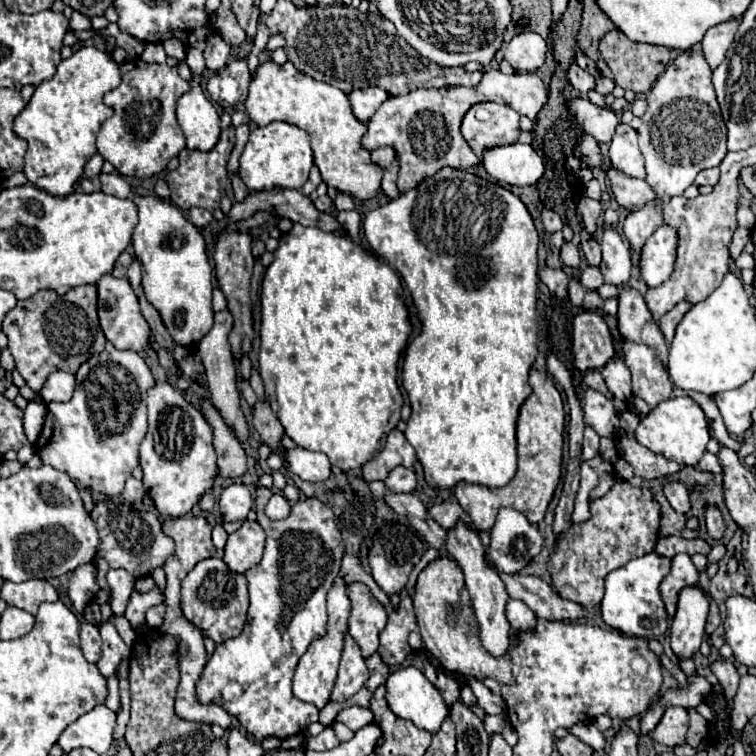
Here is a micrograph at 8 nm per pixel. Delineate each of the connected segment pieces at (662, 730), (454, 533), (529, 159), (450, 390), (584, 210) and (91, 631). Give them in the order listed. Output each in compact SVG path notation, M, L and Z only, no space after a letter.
M669 706L659 720L657 728L651 732L651 738L663 746L677 746L685 742L685 734L689 728L689 714L681 706Z
M457 522L453 528L447 530L447 552L449 556L453 556L457 560L457 564L461 566L463 574L465 574L465 584L467 590L471 594L473 600L473 612L479 624L479 640L485 646L485 650L499 658L505 656L509 650L509 634L511 634L511 624L505 618L505 604L509 600L509 594L505 590L503 580L499 578L499 574L487 566L485 562L485 548L479 540L479 534L475 530L467 530L463 522Z
M519 142L485 150L481 164L497 182L511 186L535 184L543 176L541 156L531 146Z
M441 168L439 172L435 172L435 176L429 176L421 184L417 184L415 188L403 192L399 198L367 212L365 220L363 220L363 230L365 230L365 238L371 246L371 250L375 254L387 258L389 264L393 264L393 268L403 278L407 290L411 292L413 304L415 304L419 320L421 320L421 332L415 336L415 340L409 342L409 346L405 350L401 380L403 380L403 388L407 390L411 410L413 410L413 414L407 422L405 438L415 448L417 458L423 464L425 480L437 488L453 488L459 480L467 480L471 484L481 484L481 486L489 486L489 488L505 486L515 476L515 470L517 470L515 424L517 424L521 404L531 394L527 374L529 374L529 368L537 356L535 304L537 304L537 282L539 282L539 276L537 276L537 270L539 270L539 260L537 260L539 234L535 230L535 224L533 224L533 218L531 218L527 206L511 190L507 190L495 182L489 182L481 176L467 172L467 170Z
M581 198L577 204L577 211L582 216L585 230L589 234L595 234L595 230L597 230L597 218L603 212L601 202L599 200L593 200L593 198Z
M81 624L81 650L87 662L97 662L101 658L101 636L95 624Z

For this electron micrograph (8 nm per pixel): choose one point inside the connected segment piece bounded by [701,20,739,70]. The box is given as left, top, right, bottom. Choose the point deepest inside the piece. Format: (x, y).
(716, 41)

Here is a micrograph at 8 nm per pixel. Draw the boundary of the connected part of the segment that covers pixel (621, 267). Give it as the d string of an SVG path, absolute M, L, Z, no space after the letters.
M605 230L603 240L603 262L599 266L605 284L625 286L631 278L631 250L629 244L617 234L617 230Z

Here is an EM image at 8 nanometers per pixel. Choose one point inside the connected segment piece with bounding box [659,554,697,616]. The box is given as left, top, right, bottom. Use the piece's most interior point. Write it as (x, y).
(683, 573)

